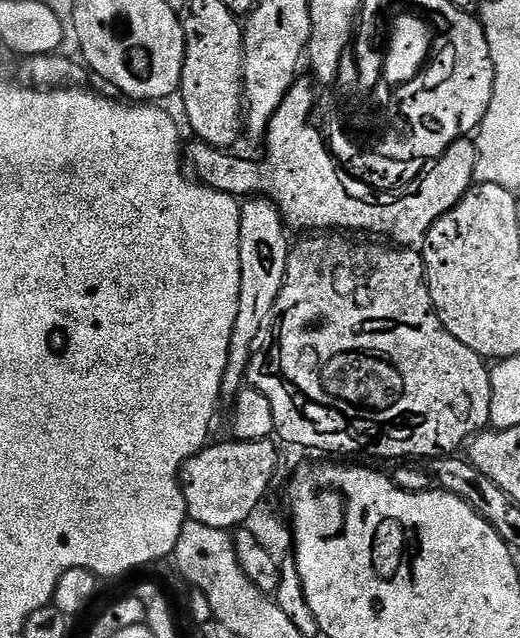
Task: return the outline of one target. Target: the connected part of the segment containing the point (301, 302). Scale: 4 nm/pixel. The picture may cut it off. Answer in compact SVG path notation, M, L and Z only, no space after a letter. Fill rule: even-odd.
M318 232L303 238L306 239L299 246L297 243L288 256L284 288L280 288L280 296L276 296L276 304L272 304L270 320L266 323L264 333L256 340L250 357L248 382L253 389L268 396L268 404L272 404L274 434L282 437L290 446L327 450L330 456L371 454L374 458L398 458L394 460L433 460L457 455L462 445L463 449L474 435L483 433L490 426L490 370L479 354L460 344L460 340L456 340L456 336L444 328L440 316L434 311L421 253L414 248L399 248L378 240L363 240L346 232Z

